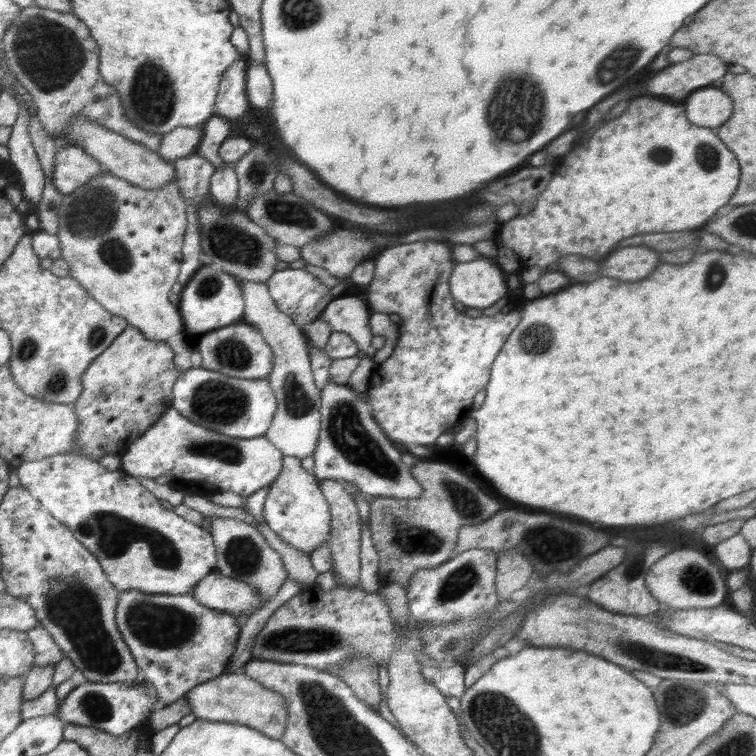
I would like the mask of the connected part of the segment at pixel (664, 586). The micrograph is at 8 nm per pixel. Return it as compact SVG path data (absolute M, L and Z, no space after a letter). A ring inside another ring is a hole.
M681 546L666 556L658 559L648 573L645 585L658 601L672 609L710 609L729 606L726 581L720 568L708 560L705 554Z

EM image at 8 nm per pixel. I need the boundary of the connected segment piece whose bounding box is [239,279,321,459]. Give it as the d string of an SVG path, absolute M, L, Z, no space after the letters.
M241 279L239 284L245 302L242 322L258 329L275 356L269 384L278 407L265 437L282 451L284 457L308 458L318 448L321 406L321 392L313 379L308 341L303 329L297 327L290 316L278 310L266 283Z

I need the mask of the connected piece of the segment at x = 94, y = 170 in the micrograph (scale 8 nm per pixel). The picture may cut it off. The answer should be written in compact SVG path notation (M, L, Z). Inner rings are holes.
M62 146L54 157L52 184L60 194L67 195L104 170L98 160L88 156L80 147Z

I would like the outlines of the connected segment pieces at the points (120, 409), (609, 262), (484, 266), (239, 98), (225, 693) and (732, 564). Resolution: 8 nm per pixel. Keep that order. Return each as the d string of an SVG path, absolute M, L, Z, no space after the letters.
M128 324L106 348L106 351L90 364L85 375L81 377L83 392L76 403L71 404L78 418L78 432L76 432L74 450L70 448L69 452L82 453L98 462L104 454L122 457L130 443L138 439L152 423L172 407L172 387L180 376L180 372L173 364L174 356L174 350L166 341L147 340L138 327Z
M622 248L606 258L602 264L602 274L620 278L626 282L642 280L660 263L660 255L648 248Z
M487 257L469 262L456 262L448 280L450 294L466 307L488 308L509 295L502 269Z
M244 57L232 63L220 81L216 95L215 112L225 119L236 122L249 115L246 94L247 59Z
M224 673L212 680L207 680L192 690L184 698L195 718L220 722L240 723L272 739L280 739L286 731L288 723L288 708L286 700L280 692L266 688L251 676L242 673Z
M738 533L724 539L714 548L718 562L729 571L746 568L752 557L753 548L744 540L744 535Z

